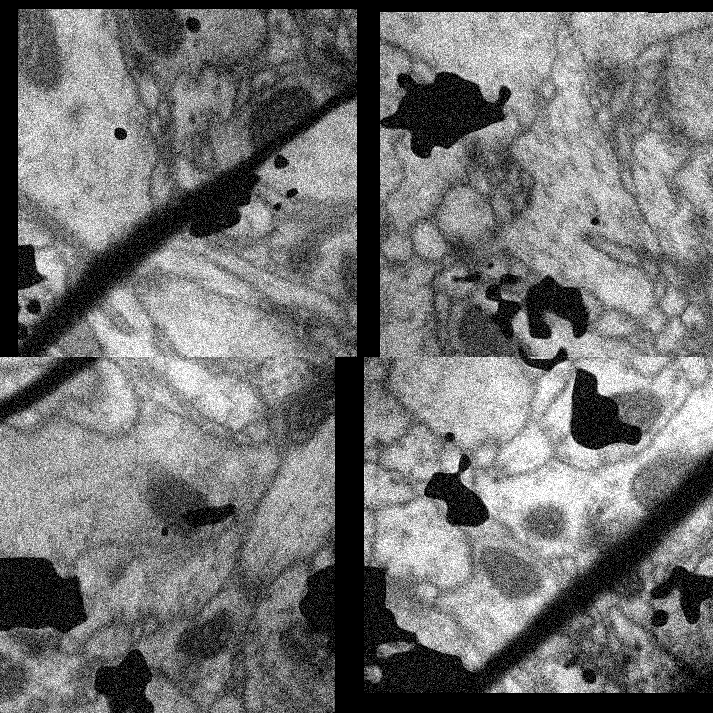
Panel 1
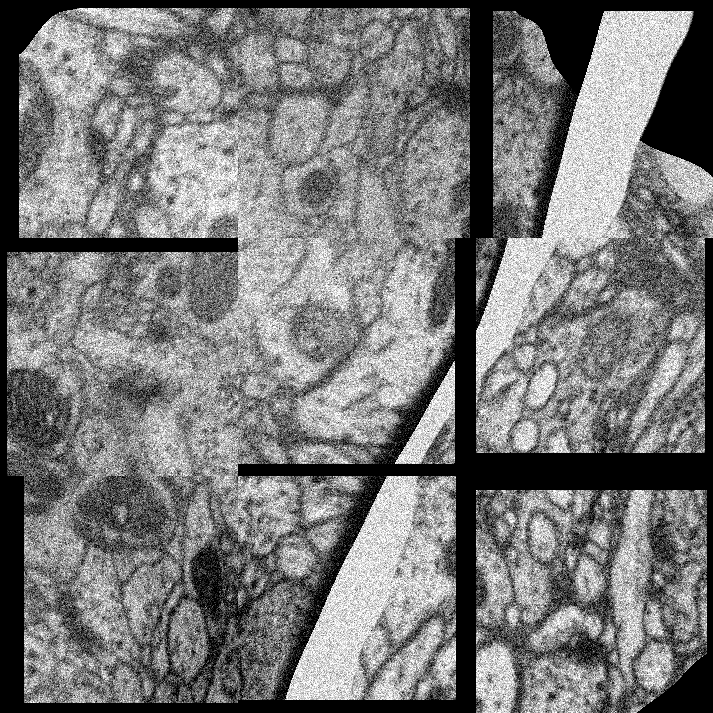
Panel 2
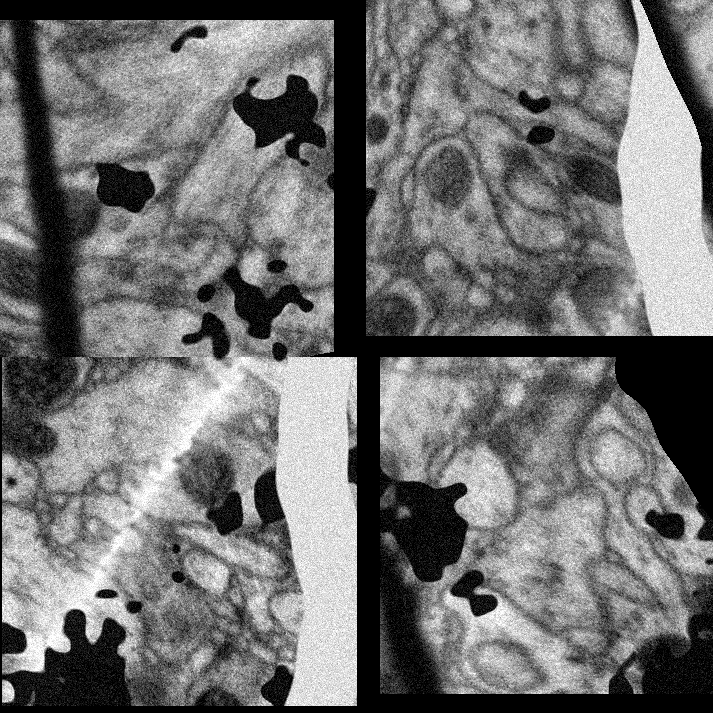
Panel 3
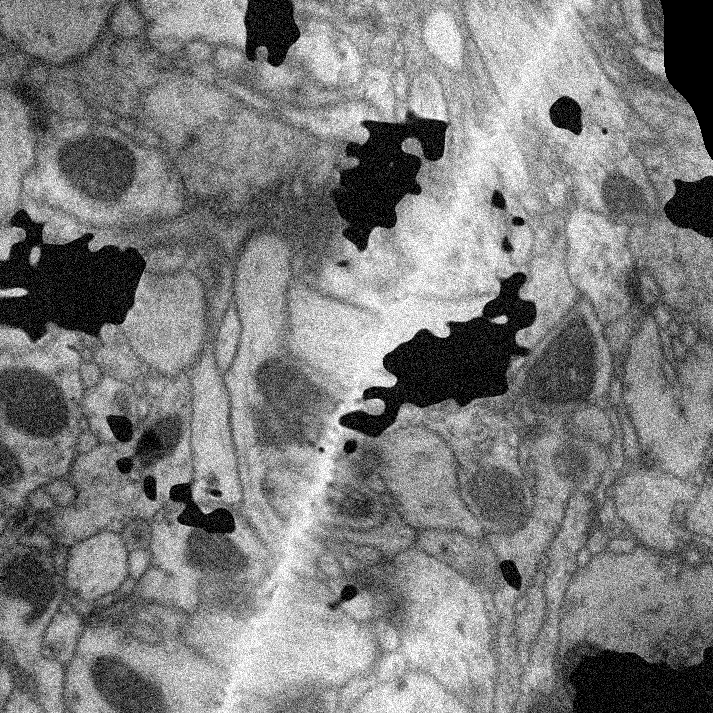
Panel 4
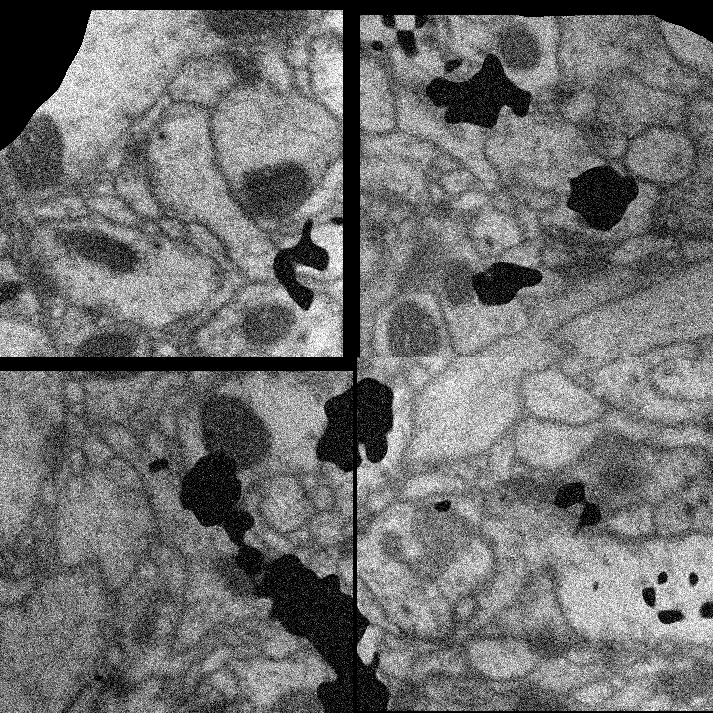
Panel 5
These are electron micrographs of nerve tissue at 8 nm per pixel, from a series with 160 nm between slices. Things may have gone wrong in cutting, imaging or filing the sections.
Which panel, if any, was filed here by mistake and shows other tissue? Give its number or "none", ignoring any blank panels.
2

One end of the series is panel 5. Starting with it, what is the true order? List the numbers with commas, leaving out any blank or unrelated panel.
5, 4, 3, 1

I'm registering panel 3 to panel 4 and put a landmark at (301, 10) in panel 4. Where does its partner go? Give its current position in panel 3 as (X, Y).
(26, 338)

